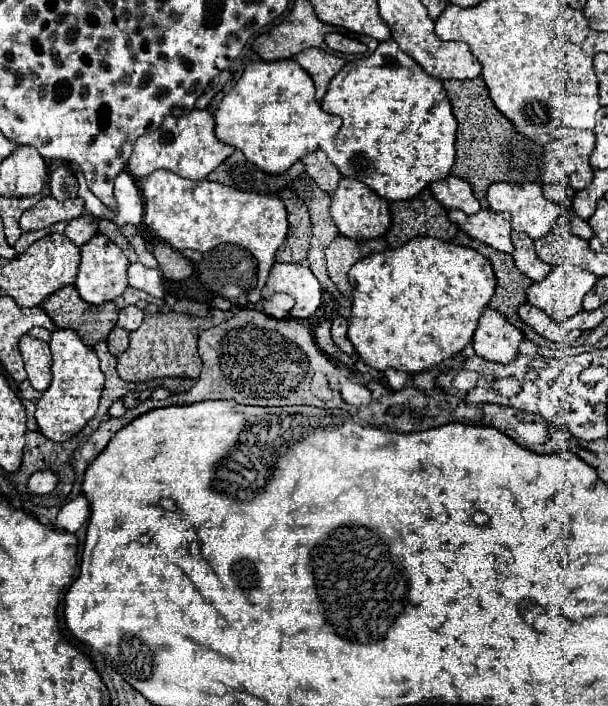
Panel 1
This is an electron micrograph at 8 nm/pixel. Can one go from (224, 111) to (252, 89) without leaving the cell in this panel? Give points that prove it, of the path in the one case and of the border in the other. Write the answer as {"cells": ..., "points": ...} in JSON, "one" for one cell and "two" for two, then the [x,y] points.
{"cells":"one","points":[[242,115]]}

